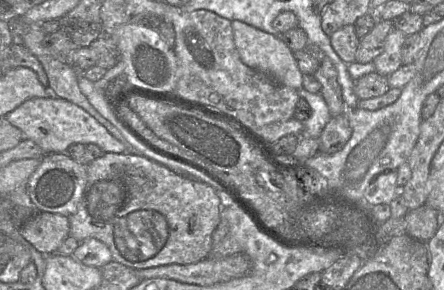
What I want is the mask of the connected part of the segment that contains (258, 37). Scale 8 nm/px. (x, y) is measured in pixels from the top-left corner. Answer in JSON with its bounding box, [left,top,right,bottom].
[231,20,303,90]

